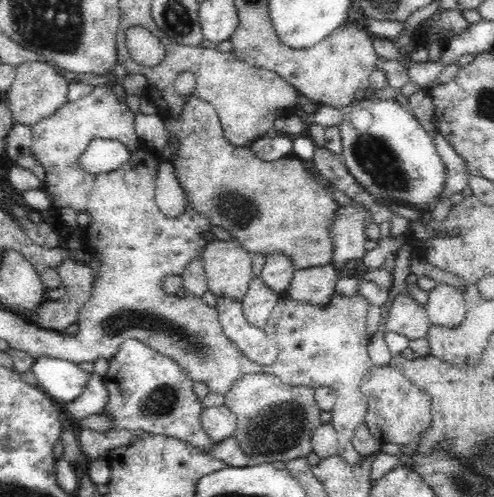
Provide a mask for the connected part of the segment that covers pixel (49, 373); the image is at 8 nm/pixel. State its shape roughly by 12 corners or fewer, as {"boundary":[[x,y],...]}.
{"boundary":[[36,358],[32,374],[42,392],[74,402],[88,374],[60,358]]}

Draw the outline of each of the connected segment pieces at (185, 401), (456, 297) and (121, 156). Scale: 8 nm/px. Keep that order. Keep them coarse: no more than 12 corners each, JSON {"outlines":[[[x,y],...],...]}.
{"outlines":[[[138,340],[108,360],[100,434],[142,430],[202,452],[194,384]],[[448,284],[430,292],[432,328],[456,328],[468,314],[462,292]],[[94,138],[74,168],[112,172],[130,160],[126,144]]]}

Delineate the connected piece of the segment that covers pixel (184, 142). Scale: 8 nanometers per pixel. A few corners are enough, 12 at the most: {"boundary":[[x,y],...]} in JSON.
{"boundary":[[182,96],[166,128],[194,212],[294,268],[334,258],[334,196]]}

